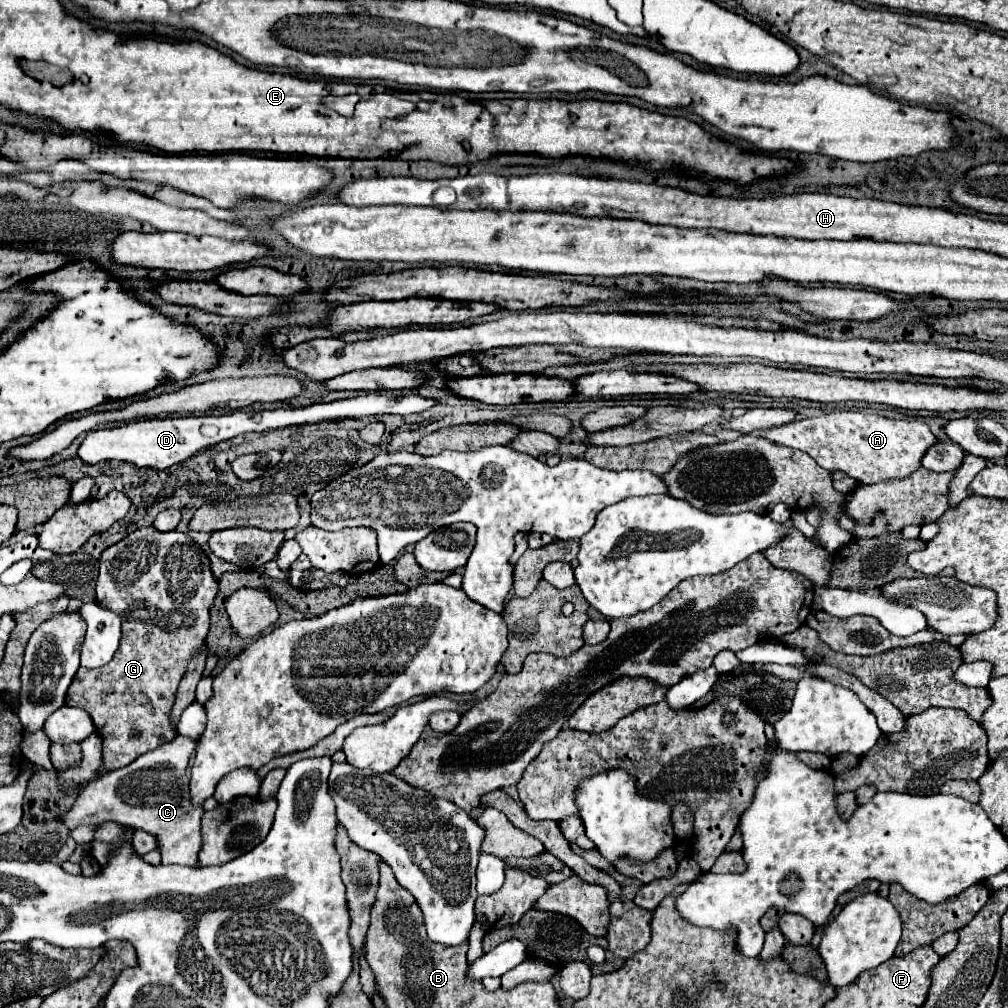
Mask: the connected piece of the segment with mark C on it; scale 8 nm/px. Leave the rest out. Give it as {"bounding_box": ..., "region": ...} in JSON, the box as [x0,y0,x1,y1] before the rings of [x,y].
{"bounding_box":[59,735,203,867],"region":[[[177,735],[167,745],[161,745],[157,749],[137,757],[137,761],[133,761],[131,765],[125,767],[125,773],[109,771],[107,775],[97,777],[93,783],[87,785],[87,789],[83,789],[79,793],[73,807],[67,813],[63,813],[59,817],[59,821],[63,821],[69,831],[73,831],[79,825],[99,825],[99,823],[105,823],[105,821],[113,821],[113,823],[121,823],[121,825],[131,827],[131,829],[147,831],[157,839],[157,847],[161,851],[161,863],[163,865],[195,867],[201,845],[203,845],[203,841],[199,837],[199,823],[201,823],[201,817],[203,817],[203,807],[195,807],[191,803],[189,777],[185,775],[185,769],[189,765],[189,757],[195,751],[195,747],[197,747],[195,739]]]}

